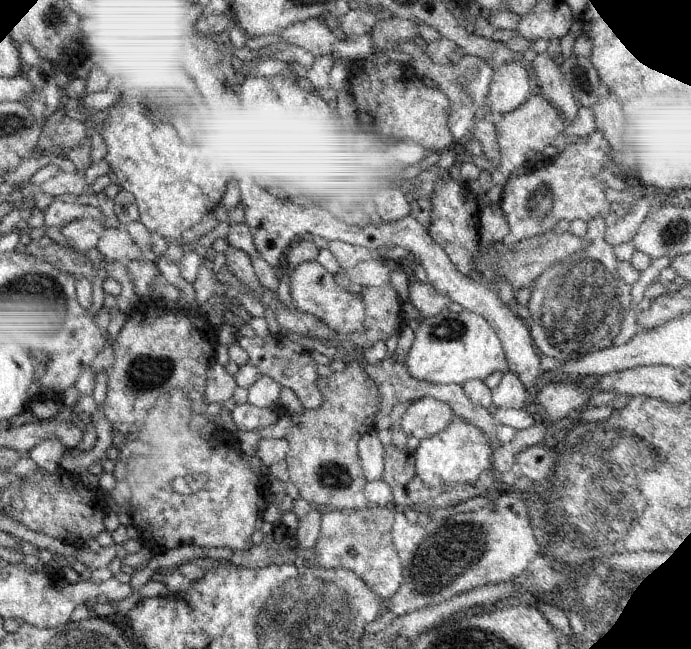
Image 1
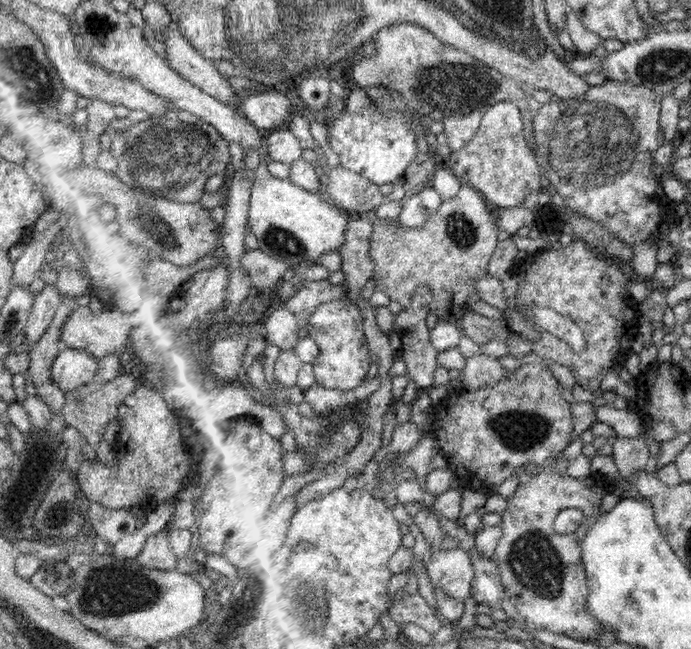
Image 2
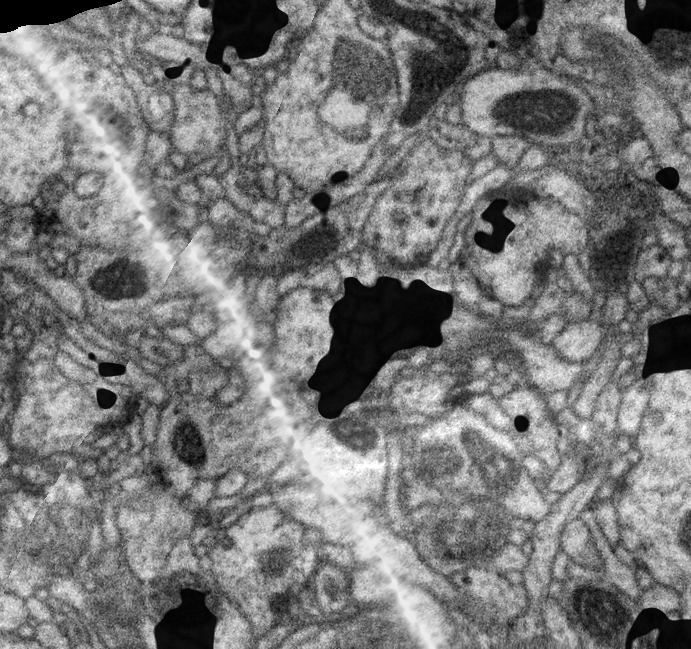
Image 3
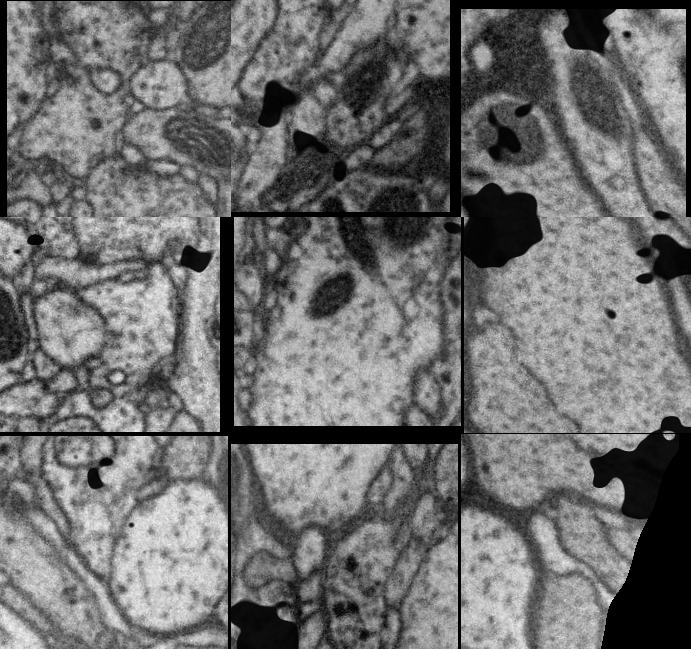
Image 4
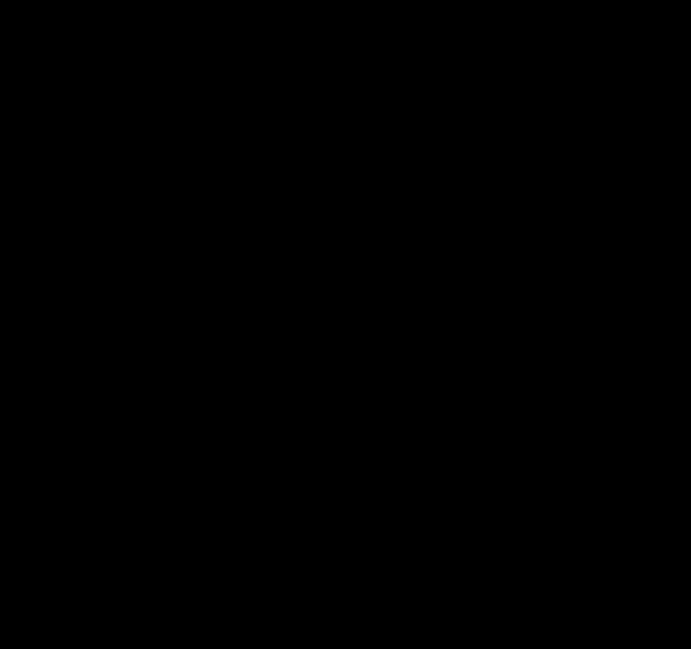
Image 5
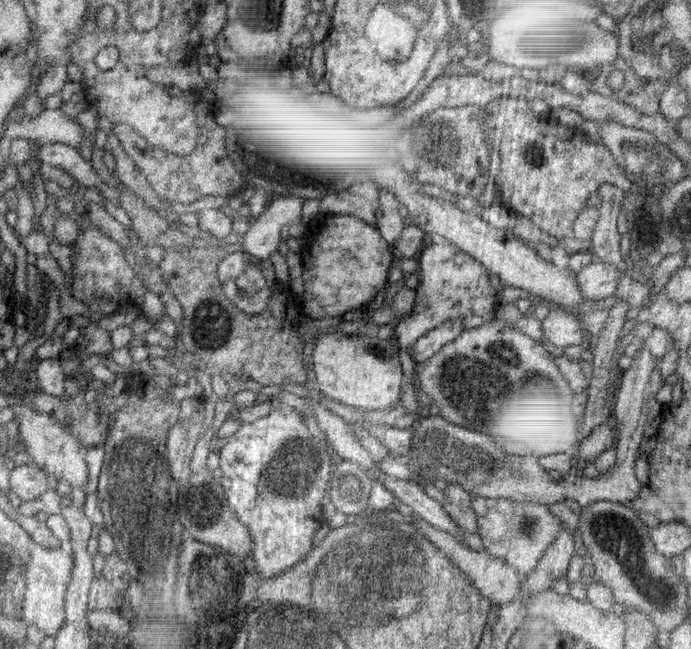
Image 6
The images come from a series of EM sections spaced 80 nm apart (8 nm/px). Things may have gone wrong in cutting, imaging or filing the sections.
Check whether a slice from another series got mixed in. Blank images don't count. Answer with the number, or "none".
4

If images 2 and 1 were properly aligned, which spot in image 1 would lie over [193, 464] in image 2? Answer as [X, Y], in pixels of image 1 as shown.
[353, 119]

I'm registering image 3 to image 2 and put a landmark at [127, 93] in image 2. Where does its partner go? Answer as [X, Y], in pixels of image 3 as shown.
[506, 595]

